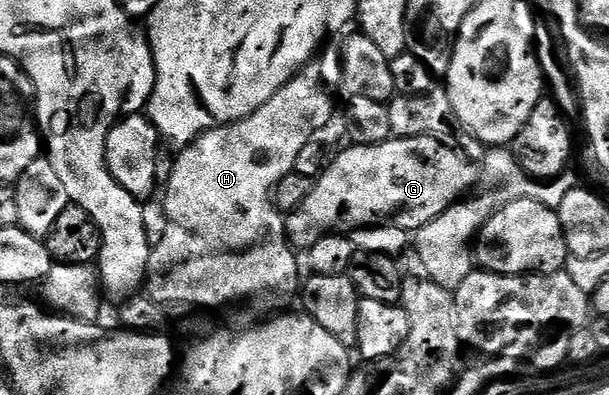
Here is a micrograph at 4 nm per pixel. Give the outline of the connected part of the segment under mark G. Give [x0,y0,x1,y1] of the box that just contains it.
[287,136,482,248]

